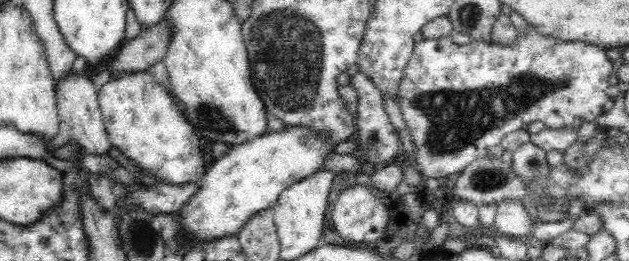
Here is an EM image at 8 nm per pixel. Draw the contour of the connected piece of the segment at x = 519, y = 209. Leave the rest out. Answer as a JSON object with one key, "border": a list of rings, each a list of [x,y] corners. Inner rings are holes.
{"border":[[[507,197],[498,201],[495,207],[494,225],[498,231],[509,238],[529,241],[531,222],[523,204]]]}

